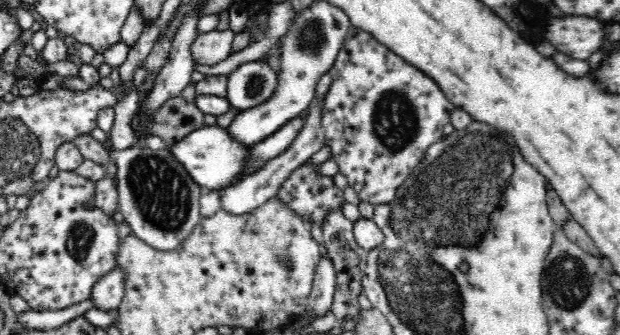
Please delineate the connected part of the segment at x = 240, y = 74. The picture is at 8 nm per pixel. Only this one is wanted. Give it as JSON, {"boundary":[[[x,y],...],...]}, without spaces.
{"boundary":[[[261,59],[240,64],[228,74],[227,97],[238,112],[263,104],[274,94],[278,73],[273,61]]]}

